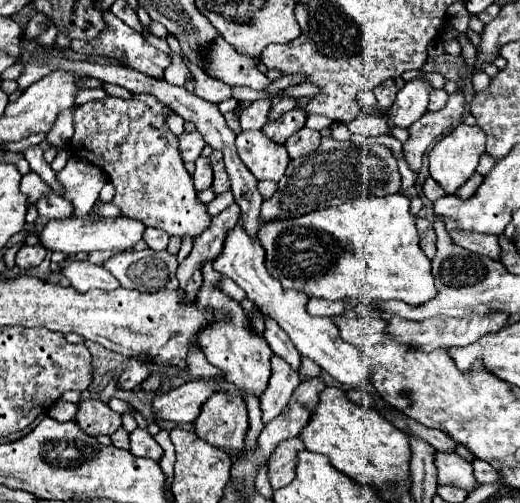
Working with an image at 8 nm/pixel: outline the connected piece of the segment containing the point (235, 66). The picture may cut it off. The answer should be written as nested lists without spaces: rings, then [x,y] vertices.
[[[217,37],[213,49],[209,49],[209,59],[211,61],[205,61],[207,73],[231,87],[245,85],[255,91],[263,91],[271,85],[267,75],[255,67],[251,57],[239,57],[239,53],[221,37]]]

